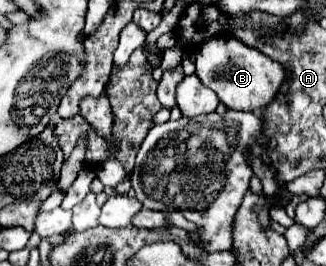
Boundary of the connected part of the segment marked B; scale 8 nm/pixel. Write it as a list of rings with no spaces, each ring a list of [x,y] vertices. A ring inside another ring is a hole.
[[[217,34],[217,38],[201,42],[201,46],[195,46],[195,56],[197,76],[231,110],[261,112],[275,98],[281,82],[285,80],[285,68],[279,62],[269,60],[257,48],[245,46],[231,34]]]

